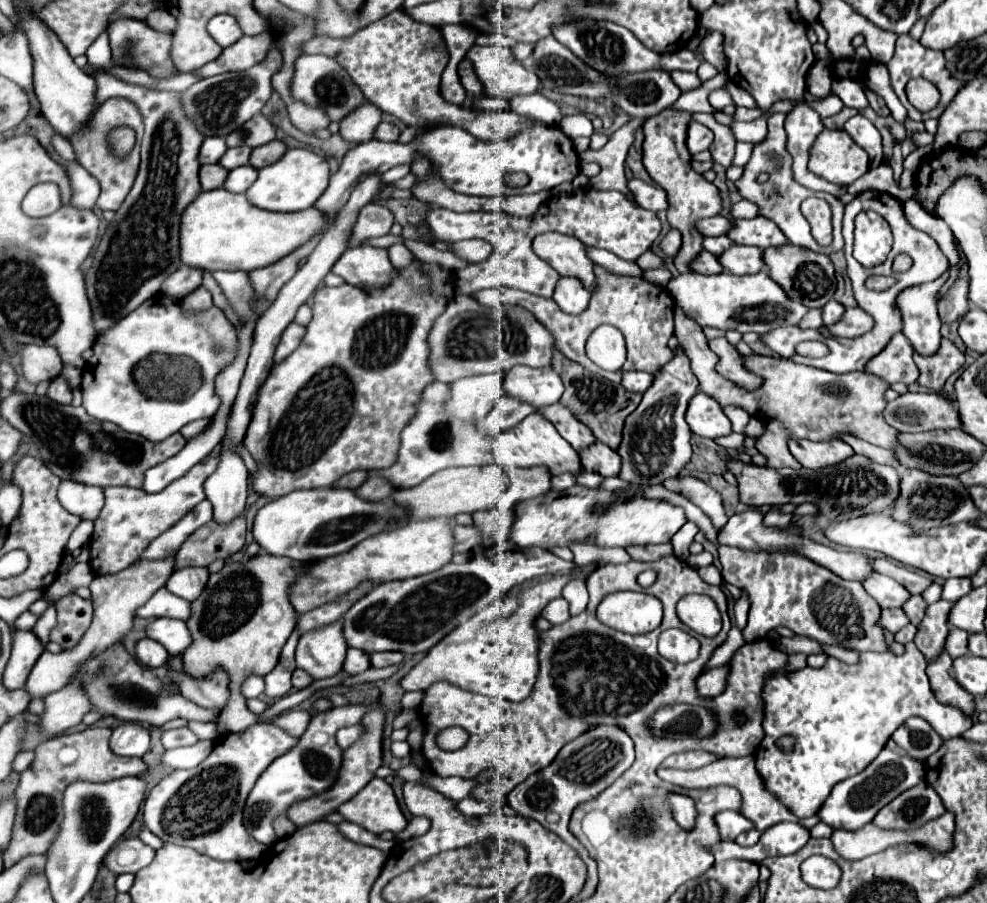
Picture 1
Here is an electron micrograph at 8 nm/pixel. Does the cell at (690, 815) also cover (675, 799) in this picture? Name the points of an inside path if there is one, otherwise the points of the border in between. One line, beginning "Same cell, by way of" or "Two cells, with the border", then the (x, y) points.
Same cell, by way of (683, 807)

